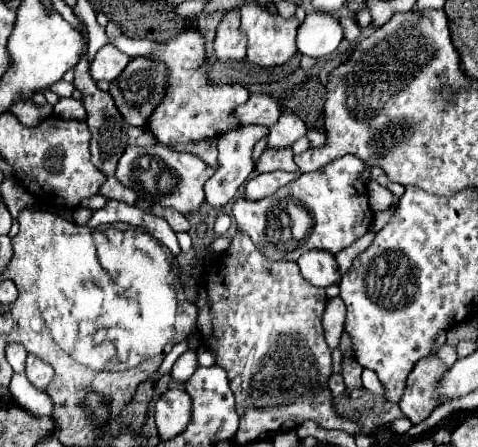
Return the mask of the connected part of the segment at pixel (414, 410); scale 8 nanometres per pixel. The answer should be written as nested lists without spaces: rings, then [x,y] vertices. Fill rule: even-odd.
[[[425,357],[409,373],[403,397],[399,399],[399,407],[403,415],[411,419],[411,423],[421,423],[427,417],[427,411],[437,407],[435,383],[445,371],[447,367],[437,357]]]

